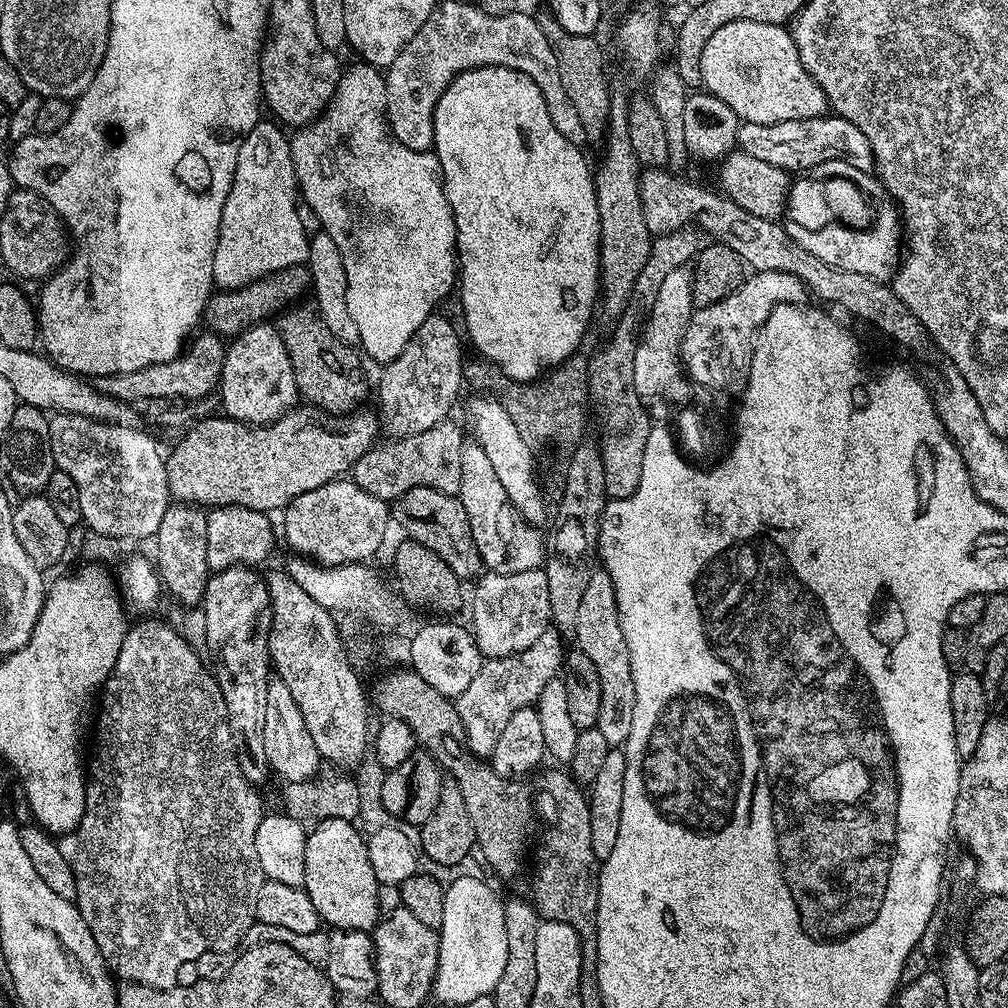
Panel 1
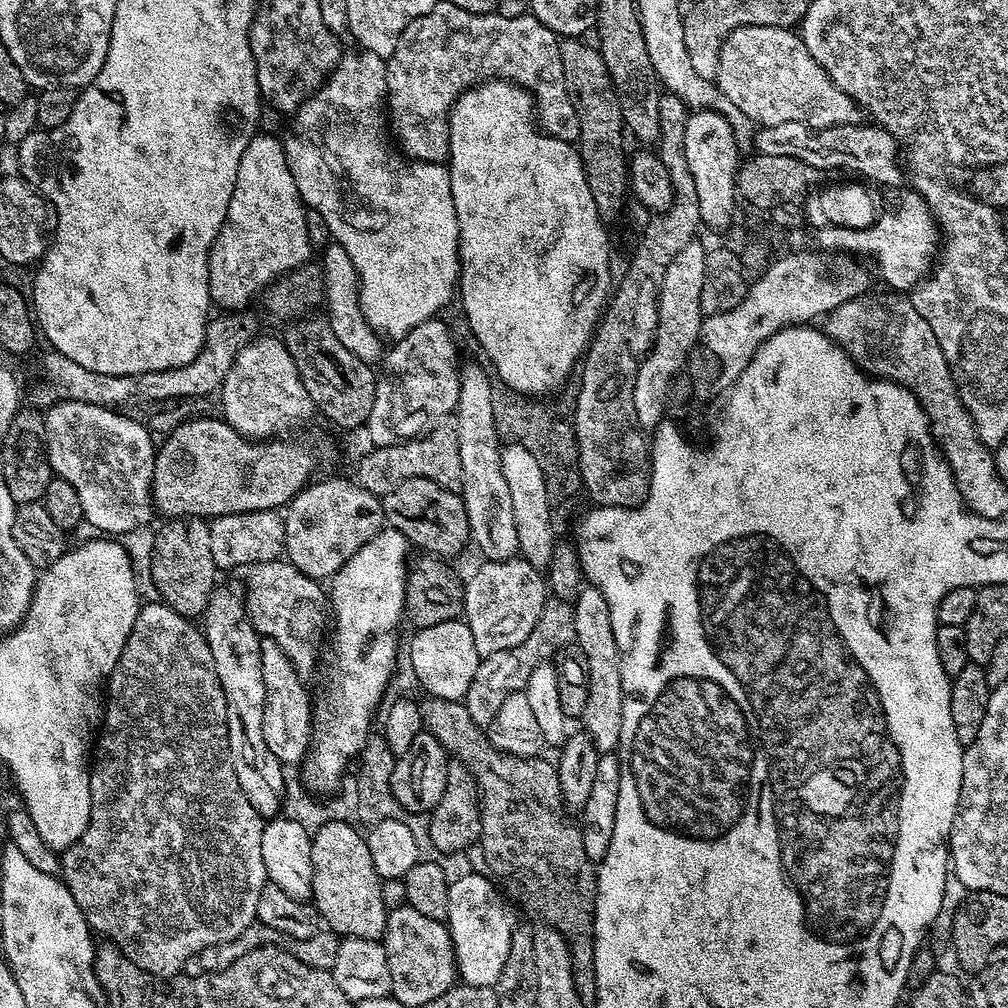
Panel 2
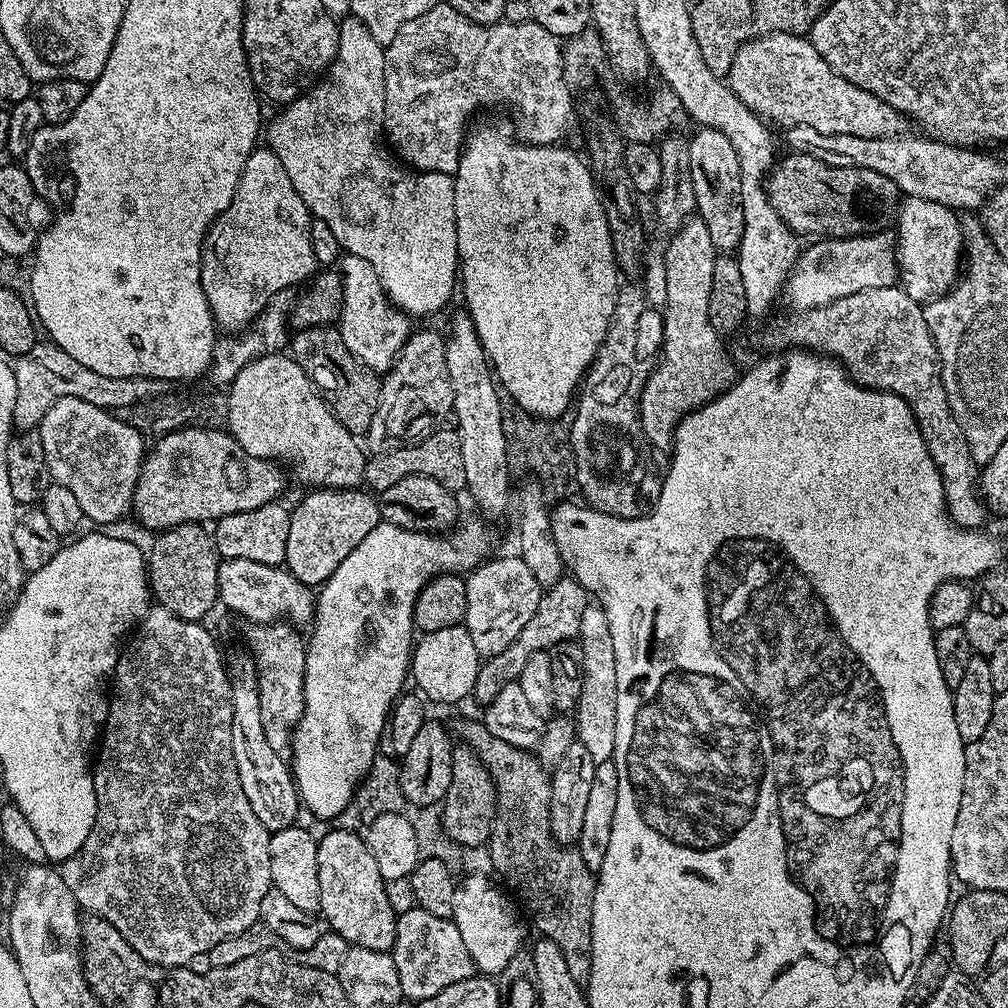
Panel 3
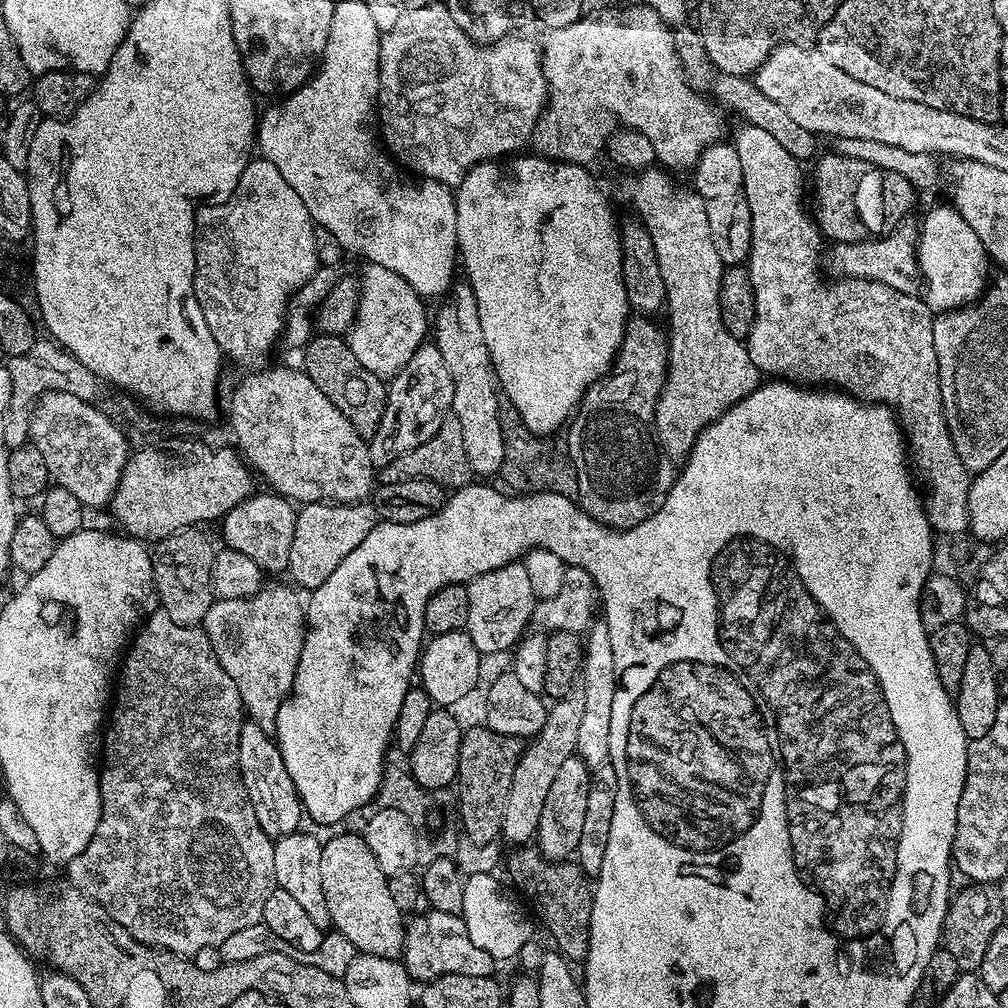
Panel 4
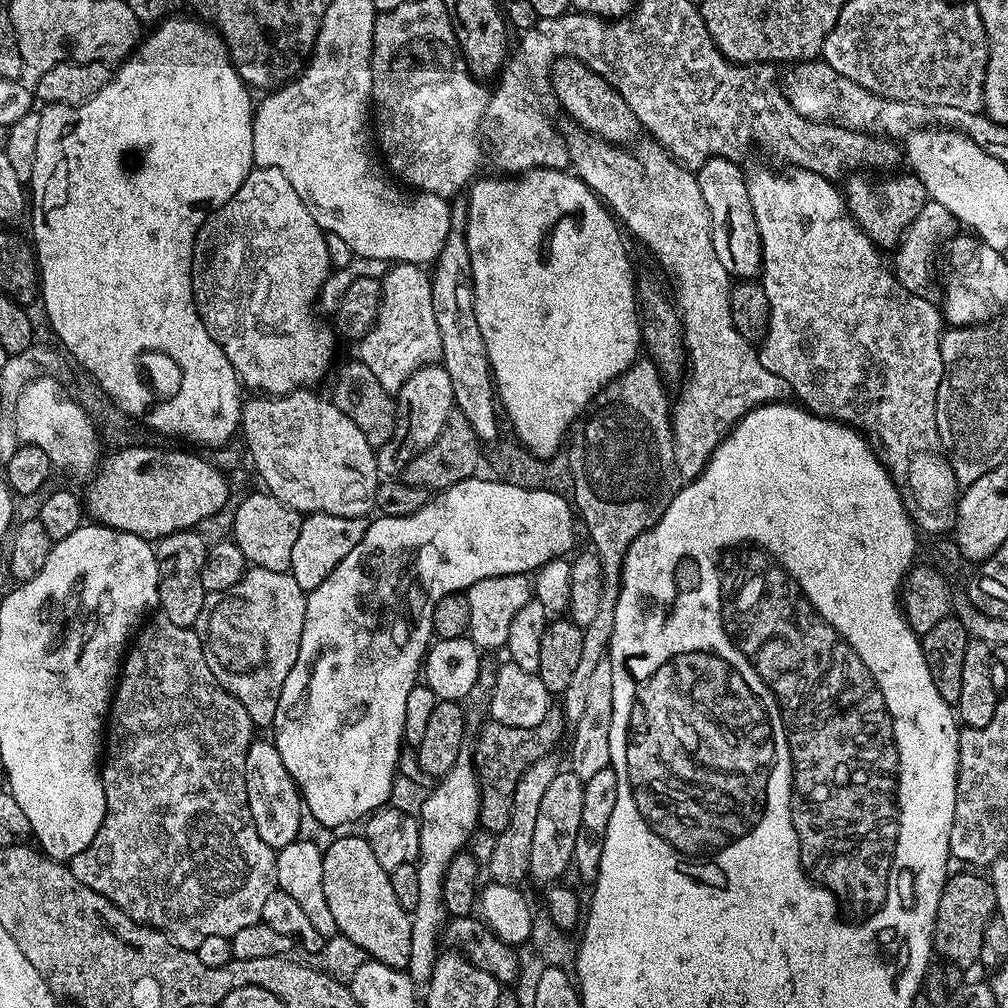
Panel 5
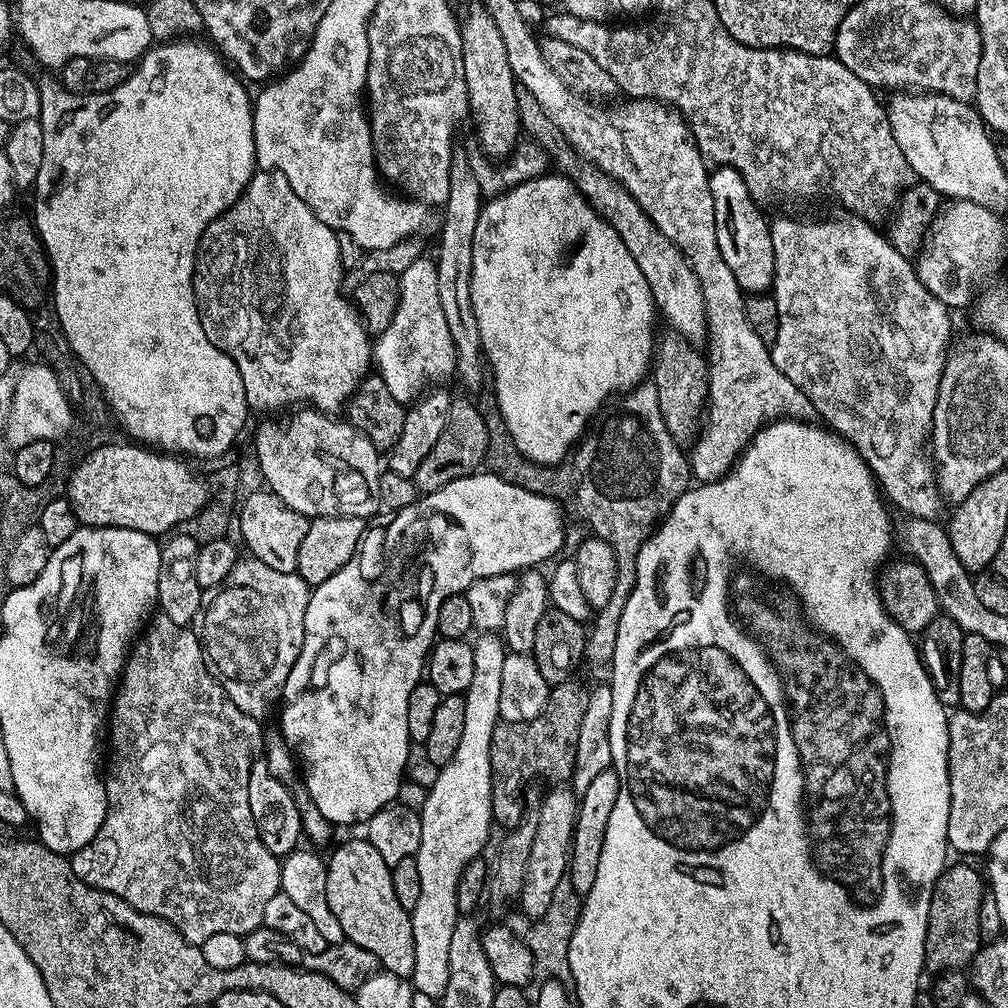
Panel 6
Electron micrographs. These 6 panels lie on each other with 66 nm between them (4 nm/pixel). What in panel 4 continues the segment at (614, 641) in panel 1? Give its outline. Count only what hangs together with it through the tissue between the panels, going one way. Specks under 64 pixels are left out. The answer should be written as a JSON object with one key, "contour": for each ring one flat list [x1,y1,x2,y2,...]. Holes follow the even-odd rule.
{"contour":[[596,622,589,627,583,641,584,658,582,667,582,687,586,703,582,713,582,723,578,729,578,746,576,755,585,761,590,769,599,764,609,763,610,754,610,710,614,710,614,650,610,650,608,626]]}

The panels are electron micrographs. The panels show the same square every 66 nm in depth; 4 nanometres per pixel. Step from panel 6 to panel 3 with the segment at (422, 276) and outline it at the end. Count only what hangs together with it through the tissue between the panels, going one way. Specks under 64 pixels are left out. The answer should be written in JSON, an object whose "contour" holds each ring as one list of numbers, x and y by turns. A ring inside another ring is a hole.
{"contour":[[341,255,338,261,340,273,340,319,338,327,342,342,346,342,346,350,354,354,368,368,377,374,383,374,392,367,402,346,410,335,409,317,393,306,378,274,366,258]]}

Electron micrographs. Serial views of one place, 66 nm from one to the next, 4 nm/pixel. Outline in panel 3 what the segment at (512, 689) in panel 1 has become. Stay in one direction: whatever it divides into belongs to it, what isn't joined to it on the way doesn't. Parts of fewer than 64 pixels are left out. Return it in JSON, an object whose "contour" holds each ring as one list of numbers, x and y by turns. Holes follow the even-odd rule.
{"contour":[[575,578,562,579,554,586,543,589,538,610,534,610,530,622,522,626,522,634,518,634,518,638,514,638,514,642,510,642,506,650,487,657,481,663,480,673,476,679,474,700,477,700,480,706,487,706,498,694,502,685,519,681,522,666,526,666,530,654,550,650,563,640,576,640,582,626,582,610,586,610,589,602,590,594]]}

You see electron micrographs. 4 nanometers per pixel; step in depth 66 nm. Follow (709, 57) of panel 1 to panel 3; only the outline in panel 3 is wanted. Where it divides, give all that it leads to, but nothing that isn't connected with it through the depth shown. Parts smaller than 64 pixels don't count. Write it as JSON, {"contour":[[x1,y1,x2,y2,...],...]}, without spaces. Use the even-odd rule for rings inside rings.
{"contour":[[771,32,768,36,759,36,757,40,747,40,734,54,734,62,728,71,726,83,749,110,767,121,777,120,778,123,784,124,783,126,813,128,831,136,854,134,860,138,899,136,905,131,905,117,897,108,839,76,822,58,822,54,818,54,811,39,804,36]]}

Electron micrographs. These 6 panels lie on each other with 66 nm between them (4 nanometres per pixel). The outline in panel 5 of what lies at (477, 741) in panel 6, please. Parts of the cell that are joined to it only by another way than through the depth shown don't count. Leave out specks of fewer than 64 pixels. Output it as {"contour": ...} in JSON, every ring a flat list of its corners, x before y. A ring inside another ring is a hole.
{"contour":[[463,750,458,754,455,766,444,776,439,777,440,784,431,789,429,798,422,806,418,819,420,822,420,859,416,864,418,870,418,906,411,912,412,929,410,930,410,962,406,969,409,976,417,985,427,985,432,978,432,971,436,966,438,949,436,949,436,935,446,919,443,902,443,880,453,859,465,851,466,845,473,839,480,823,480,783,476,777,476,765,472,763,472,752]]}

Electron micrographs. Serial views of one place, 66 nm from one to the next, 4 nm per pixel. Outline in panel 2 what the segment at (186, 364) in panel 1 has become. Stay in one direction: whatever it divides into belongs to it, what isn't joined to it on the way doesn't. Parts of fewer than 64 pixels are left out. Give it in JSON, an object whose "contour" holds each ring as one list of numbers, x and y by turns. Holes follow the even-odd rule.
{"contour":[[213,315,206,326,206,338,198,358,186,366,167,368,166,370,150,370,134,374,98,374,98,370,86,370,66,354,48,350,41,362,44,381,32,392,31,403,36,406,51,406,57,400,77,400,90,406,115,408,117,410,135,410,138,402,158,402,159,400,185,400,195,396,212,396,223,384,226,374,230,374,230,366,234,366,234,358,240,353,249,340,257,335,258,329,248,320,235,320,235,315]]}

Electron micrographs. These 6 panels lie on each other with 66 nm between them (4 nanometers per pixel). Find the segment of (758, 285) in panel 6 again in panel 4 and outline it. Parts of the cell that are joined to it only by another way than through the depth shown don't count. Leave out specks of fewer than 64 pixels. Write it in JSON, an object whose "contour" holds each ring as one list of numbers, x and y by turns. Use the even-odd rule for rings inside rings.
{"contour":[[717,142,705,148,696,163,694,191,706,206,706,219,710,221,710,238,714,238,714,250,726,266,740,266,750,254,752,219,750,206,746,202,746,190,742,182,742,162,738,162,735,143]]}

